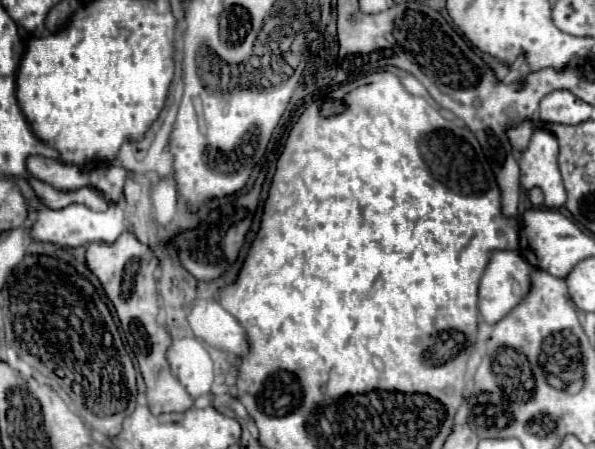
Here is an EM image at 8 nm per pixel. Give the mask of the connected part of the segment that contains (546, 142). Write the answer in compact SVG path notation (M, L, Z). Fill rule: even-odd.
M546 129L532 133L530 145L520 153L520 185L524 189L540 187L544 191L544 205L560 209L566 203L566 189L558 171L558 141Z

